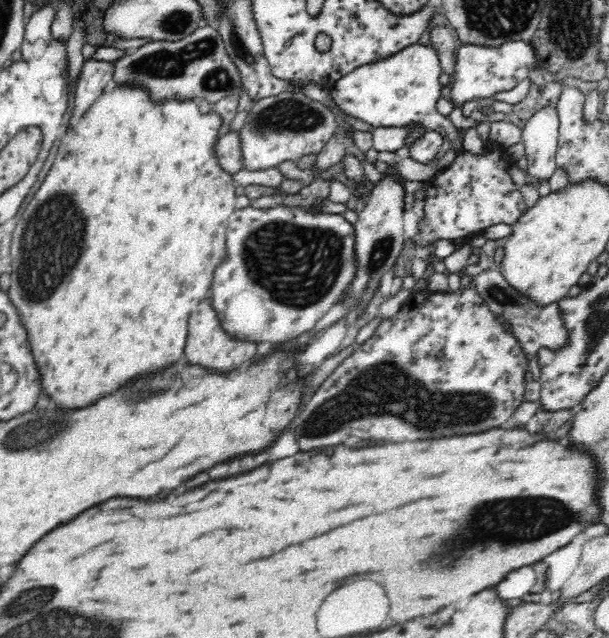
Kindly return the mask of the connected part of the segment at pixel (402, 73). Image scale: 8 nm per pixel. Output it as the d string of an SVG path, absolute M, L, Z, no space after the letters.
M413 44L378 60L358 65L331 85L330 99L342 114L377 127L421 125L438 132L449 140L451 150L460 154L469 129L455 127L451 121L436 112L435 102L441 97L439 83L441 66L435 51L426 45Z

